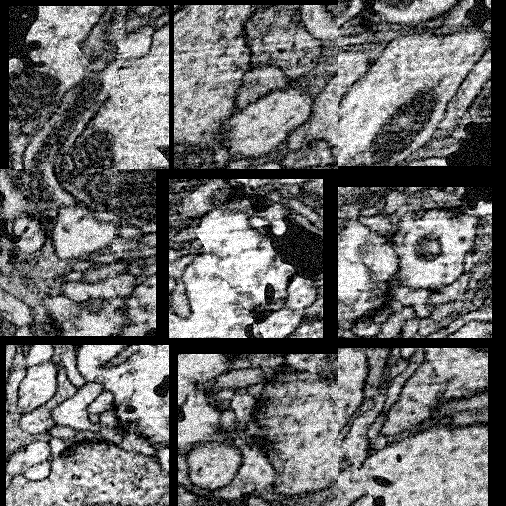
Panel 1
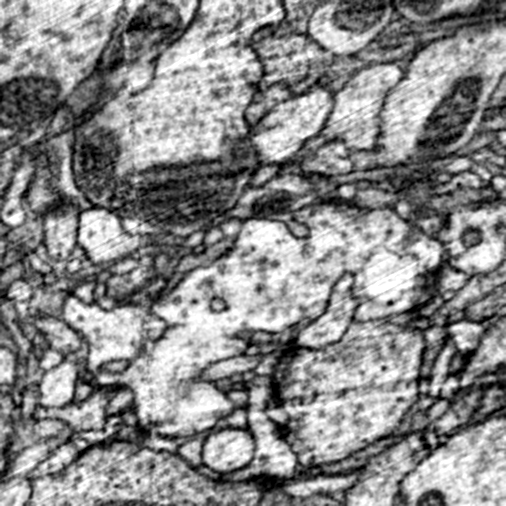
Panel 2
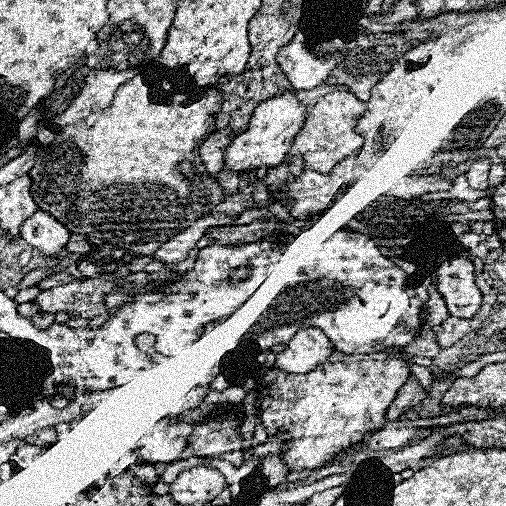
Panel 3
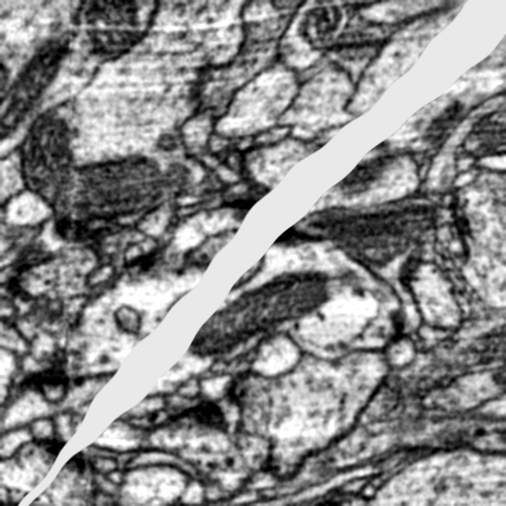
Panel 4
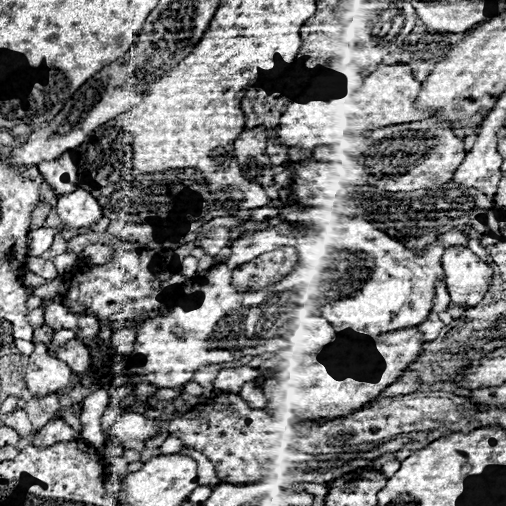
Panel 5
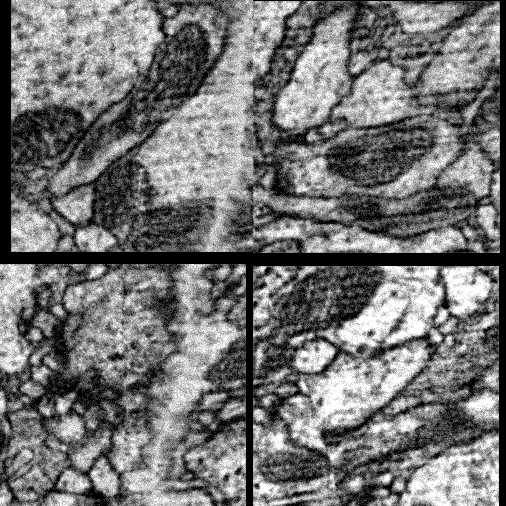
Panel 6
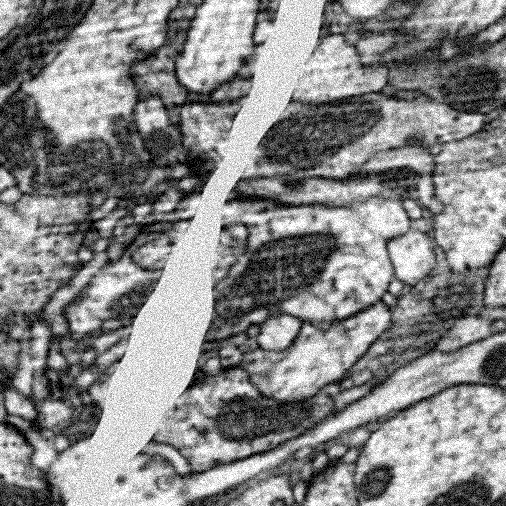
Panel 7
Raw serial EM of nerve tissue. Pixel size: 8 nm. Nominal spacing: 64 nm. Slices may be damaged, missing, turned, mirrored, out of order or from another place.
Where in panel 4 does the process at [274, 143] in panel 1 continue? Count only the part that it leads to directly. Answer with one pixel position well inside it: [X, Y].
[257, 105]

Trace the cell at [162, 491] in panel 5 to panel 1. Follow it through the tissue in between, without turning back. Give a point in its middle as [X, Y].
[212, 465]

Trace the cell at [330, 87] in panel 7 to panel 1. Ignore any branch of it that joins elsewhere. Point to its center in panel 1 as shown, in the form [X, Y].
[335, 115]

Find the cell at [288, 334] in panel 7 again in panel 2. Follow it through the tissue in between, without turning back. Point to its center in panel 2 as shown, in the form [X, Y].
[328, 329]

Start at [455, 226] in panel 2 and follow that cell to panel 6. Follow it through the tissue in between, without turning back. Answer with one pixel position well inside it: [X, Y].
[467, 288]

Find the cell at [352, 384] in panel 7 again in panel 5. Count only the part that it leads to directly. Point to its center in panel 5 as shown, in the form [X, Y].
[409, 382]

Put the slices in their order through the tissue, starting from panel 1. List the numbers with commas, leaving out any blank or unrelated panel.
1, 2, 3, 4, 5, 6, 7

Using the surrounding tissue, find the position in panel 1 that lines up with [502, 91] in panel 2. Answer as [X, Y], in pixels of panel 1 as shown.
[469, 86]

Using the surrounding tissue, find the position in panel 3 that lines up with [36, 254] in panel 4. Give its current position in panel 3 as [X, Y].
[52, 275]

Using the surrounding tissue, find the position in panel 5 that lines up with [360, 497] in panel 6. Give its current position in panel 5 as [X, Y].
[349, 478]

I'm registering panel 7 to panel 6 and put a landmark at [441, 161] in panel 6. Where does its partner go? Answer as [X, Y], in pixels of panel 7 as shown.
[381, 139]

